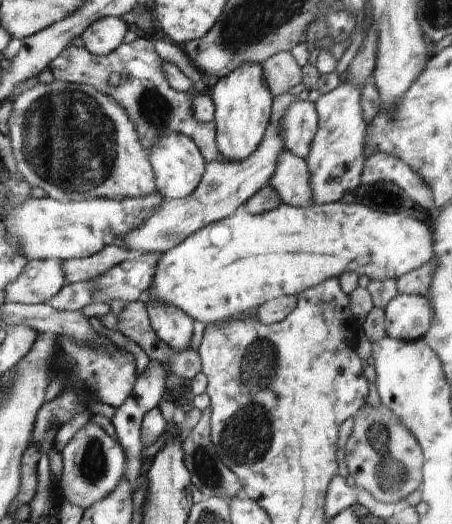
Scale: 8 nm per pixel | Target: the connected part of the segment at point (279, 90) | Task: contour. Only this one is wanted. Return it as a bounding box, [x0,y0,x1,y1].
[262,51,301,96]

